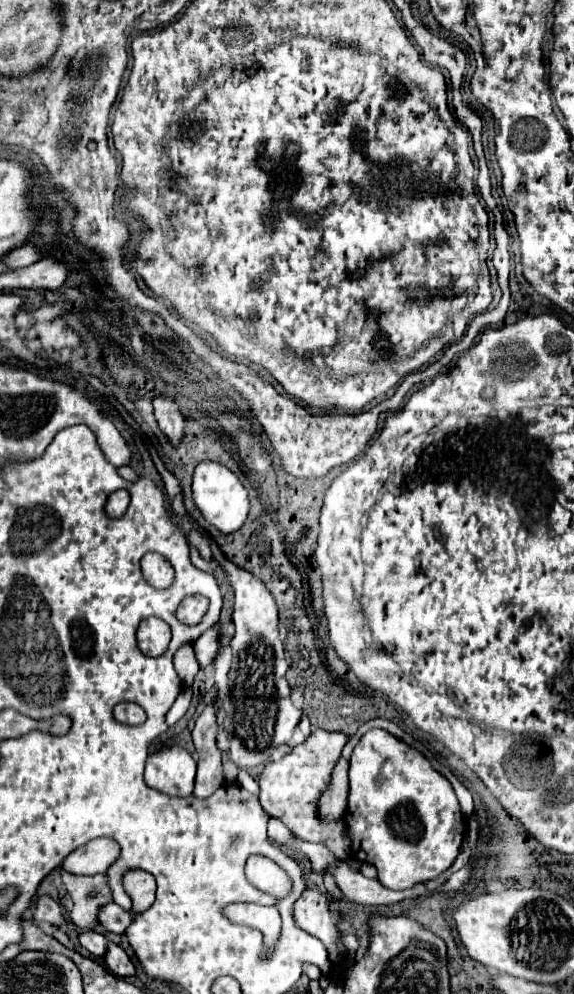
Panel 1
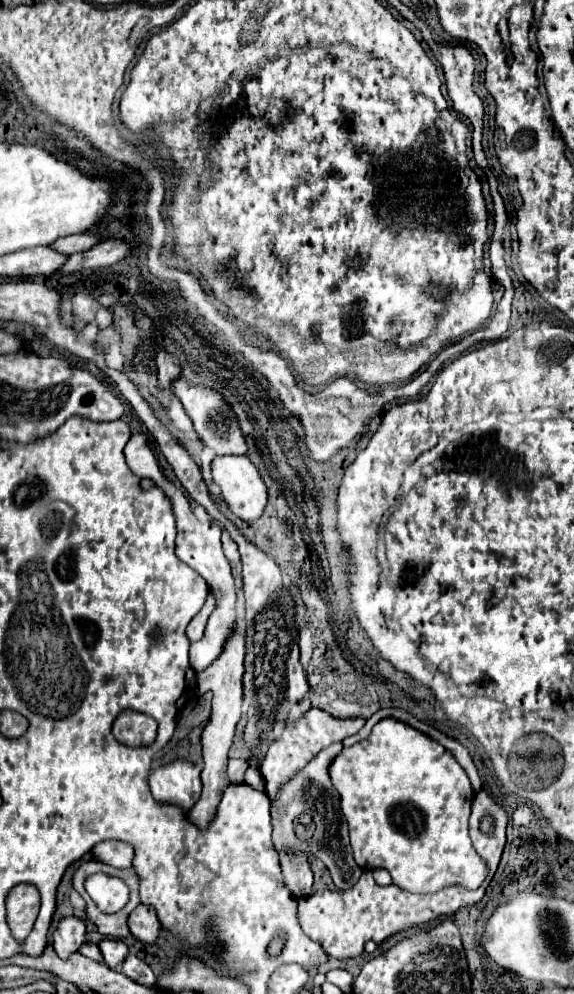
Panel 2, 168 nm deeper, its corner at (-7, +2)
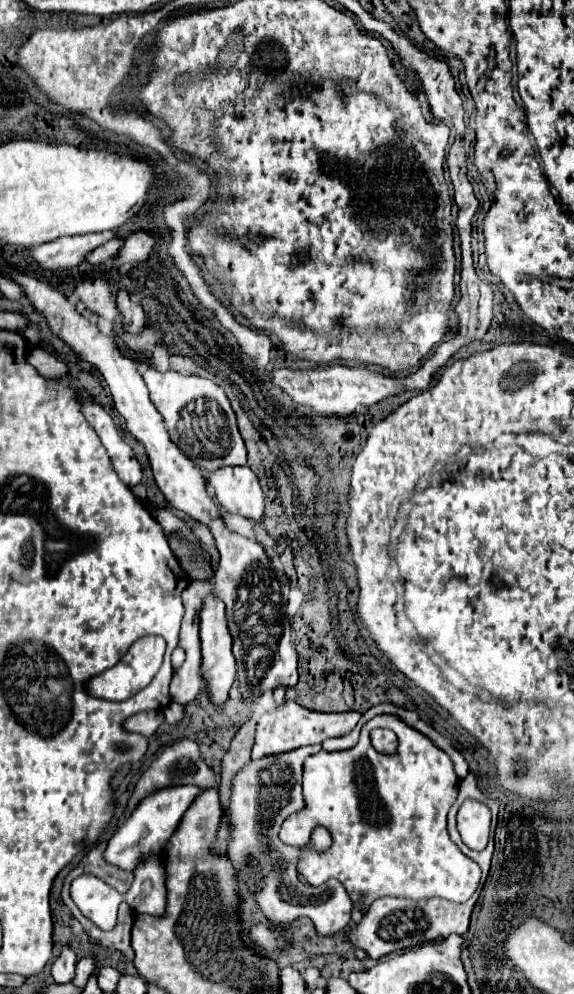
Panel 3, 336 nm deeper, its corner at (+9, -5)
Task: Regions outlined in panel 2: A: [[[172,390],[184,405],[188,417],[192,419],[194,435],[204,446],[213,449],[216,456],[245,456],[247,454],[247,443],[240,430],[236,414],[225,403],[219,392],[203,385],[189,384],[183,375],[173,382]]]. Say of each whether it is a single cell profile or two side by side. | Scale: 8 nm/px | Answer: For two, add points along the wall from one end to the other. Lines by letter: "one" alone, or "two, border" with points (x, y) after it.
A: one

